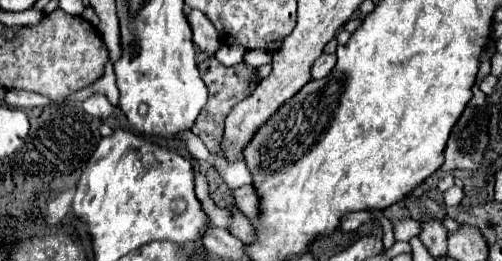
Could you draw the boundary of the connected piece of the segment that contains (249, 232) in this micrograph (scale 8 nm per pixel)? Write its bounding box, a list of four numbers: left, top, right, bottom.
[230,211,256,243]

